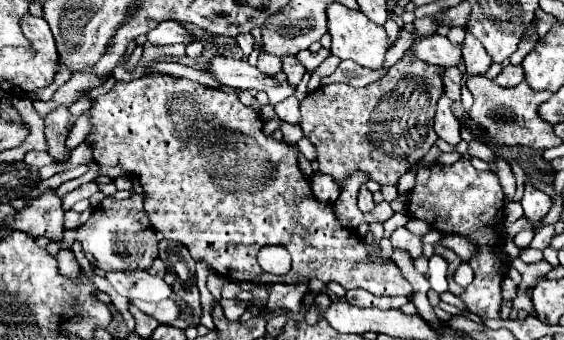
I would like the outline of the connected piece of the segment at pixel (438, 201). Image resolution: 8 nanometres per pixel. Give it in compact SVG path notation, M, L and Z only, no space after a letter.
M458 160L454 164L414 164L416 184L408 194L406 214L416 220L428 222L442 236L462 236L476 246L476 254L468 260L474 270L474 282L466 288L454 284L452 276L462 264L462 258L442 246L434 244L434 252L448 262L448 292L458 296L466 310L478 318L498 318L500 314L500 284L508 272L508 260L502 252L504 244L504 192L494 172L476 170L470 160Z

